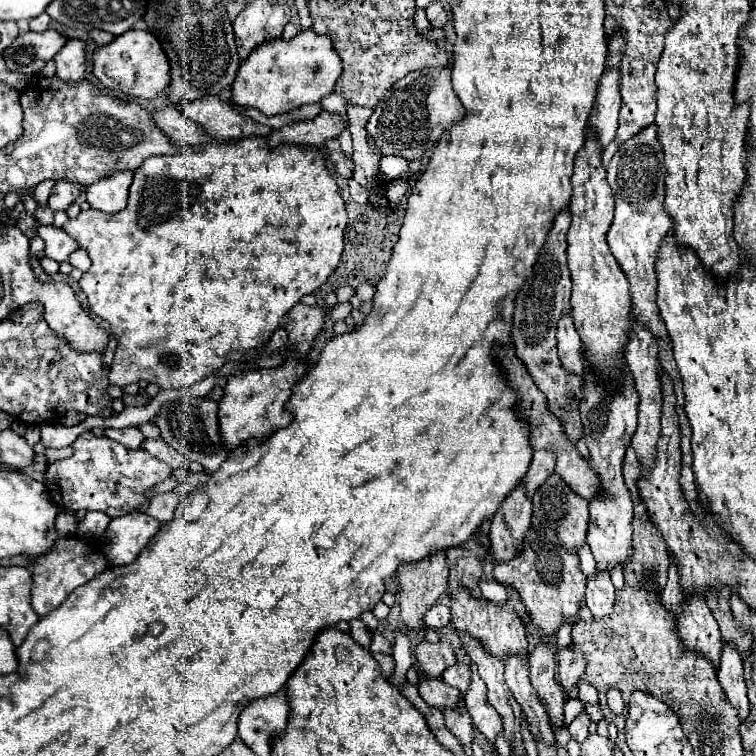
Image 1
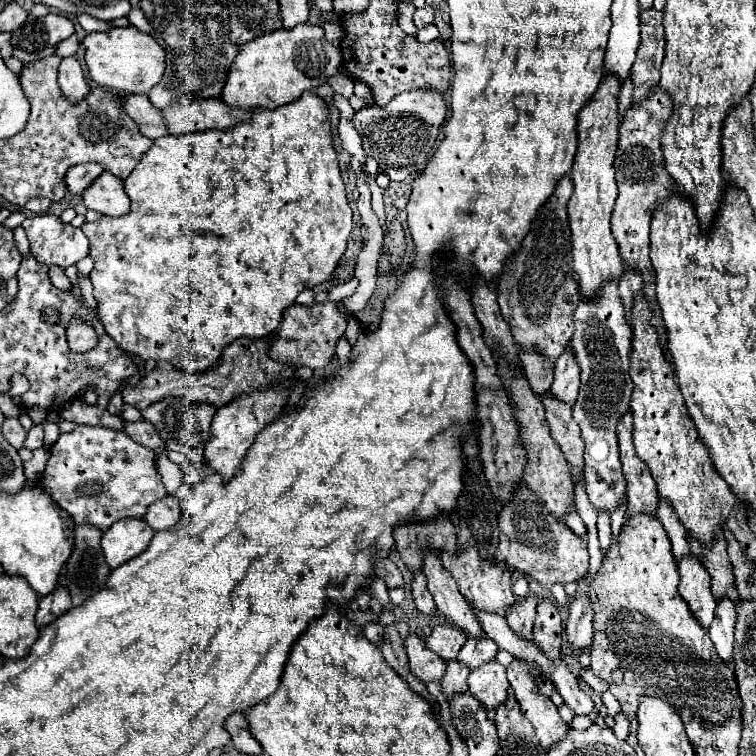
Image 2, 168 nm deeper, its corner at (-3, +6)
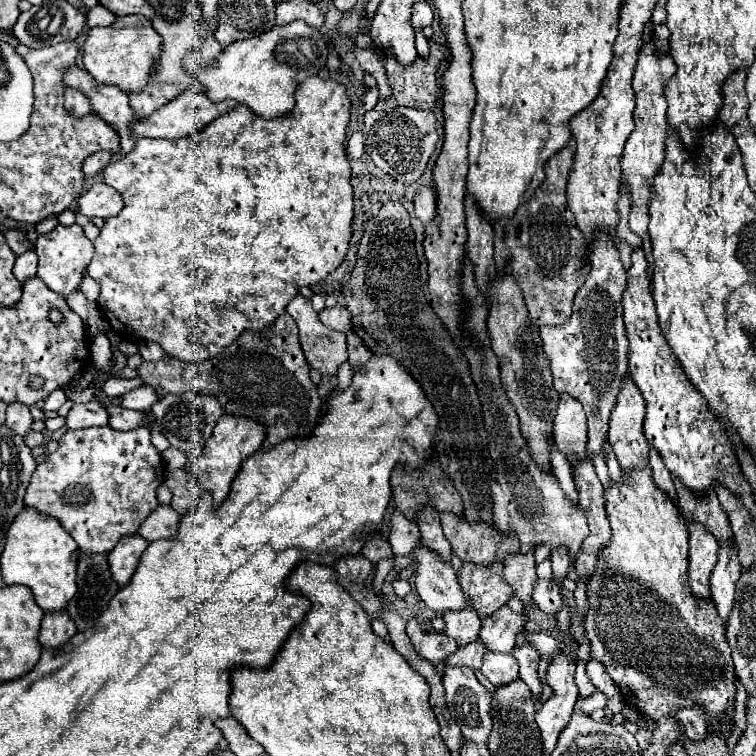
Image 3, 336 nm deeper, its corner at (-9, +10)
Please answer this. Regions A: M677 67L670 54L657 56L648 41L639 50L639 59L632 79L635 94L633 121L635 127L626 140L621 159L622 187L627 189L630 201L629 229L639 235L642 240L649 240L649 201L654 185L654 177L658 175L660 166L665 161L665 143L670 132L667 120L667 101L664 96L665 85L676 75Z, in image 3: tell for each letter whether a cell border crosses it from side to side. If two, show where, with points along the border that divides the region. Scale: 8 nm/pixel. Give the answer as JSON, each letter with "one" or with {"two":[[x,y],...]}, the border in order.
{"A":"one"}

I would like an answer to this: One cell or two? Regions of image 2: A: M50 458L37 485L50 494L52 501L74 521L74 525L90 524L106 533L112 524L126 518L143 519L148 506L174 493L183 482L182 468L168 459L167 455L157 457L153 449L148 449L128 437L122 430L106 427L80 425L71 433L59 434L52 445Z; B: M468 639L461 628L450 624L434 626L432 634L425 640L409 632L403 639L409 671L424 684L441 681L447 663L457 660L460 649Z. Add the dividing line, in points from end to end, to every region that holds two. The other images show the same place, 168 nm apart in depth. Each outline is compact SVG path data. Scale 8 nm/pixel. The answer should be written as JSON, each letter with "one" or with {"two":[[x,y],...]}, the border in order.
{"A":{"two":[[157,457],[156,470],[167,493]]},"B":{"two":[[425,640],[425,646],[435,652],[446,663]]}}

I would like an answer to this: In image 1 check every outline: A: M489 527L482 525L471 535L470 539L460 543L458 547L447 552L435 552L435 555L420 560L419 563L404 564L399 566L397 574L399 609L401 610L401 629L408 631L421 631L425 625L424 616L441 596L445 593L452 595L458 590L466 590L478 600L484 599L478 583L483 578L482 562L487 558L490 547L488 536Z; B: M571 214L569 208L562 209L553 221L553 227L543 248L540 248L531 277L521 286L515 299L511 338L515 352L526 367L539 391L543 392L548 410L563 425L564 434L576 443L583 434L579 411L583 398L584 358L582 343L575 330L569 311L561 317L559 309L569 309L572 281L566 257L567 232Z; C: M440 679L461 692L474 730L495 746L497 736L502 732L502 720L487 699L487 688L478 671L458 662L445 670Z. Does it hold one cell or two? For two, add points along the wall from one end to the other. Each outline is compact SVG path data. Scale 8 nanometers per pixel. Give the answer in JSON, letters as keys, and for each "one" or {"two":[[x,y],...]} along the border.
{"A":{"two":[[445,552],[444,555],[448,568],[447,592]]},"B":{"two":[[561,317],[556,322],[555,331],[559,362],[568,370],[582,375]]},"C":{"two":[[472,669],[470,684],[462,694]]}}

